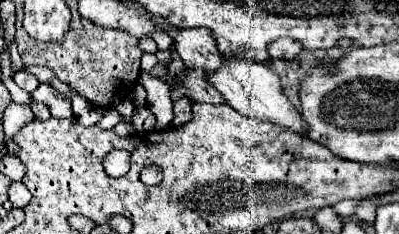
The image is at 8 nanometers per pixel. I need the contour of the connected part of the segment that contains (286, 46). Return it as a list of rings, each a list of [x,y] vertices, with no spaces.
[[[288,37],[276,39],[268,45],[268,53],[272,59],[294,59],[302,51],[302,45],[298,41],[292,41]]]

